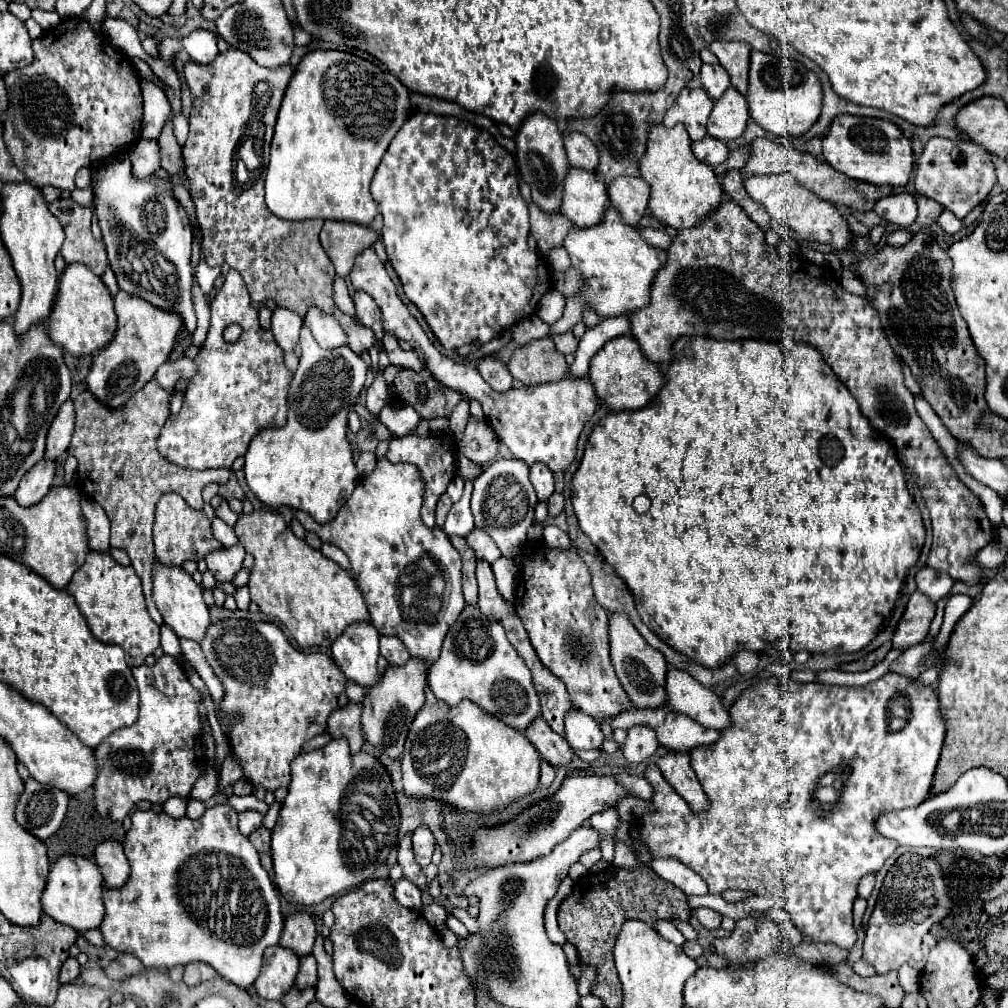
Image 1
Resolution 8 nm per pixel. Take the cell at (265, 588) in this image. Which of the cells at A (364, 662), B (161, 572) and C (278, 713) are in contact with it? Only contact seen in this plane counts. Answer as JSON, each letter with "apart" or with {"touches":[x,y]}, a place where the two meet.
{"A":{"touches":[346,627]},"B":"apart","C":{"touches":[282,628]}}

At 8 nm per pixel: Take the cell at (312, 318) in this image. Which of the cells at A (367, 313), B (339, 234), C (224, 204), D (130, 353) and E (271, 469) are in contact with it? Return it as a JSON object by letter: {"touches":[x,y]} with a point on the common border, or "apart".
{"A":"apart","B":"apart","C":{"touches":[332,316]},"D":"apart","E":{"touches":[316,340]}}

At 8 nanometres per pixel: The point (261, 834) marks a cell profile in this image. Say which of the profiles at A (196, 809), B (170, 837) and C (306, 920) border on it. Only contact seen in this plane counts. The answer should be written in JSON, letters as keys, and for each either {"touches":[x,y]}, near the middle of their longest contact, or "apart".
{"A":"apart","B":{"touches":[258,855]},"C":"apart"}

